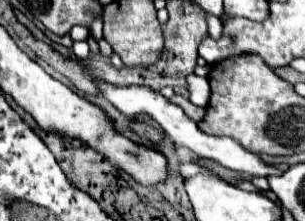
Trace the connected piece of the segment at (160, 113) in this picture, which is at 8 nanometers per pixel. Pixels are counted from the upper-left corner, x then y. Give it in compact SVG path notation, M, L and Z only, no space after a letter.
M98 82L98 86L102 88L104 98L110 100L120 112L124 112L126 116L136 116L140 112L150 114L162 126L162 130L172 138L174 144L178 144L182 148L188 148L190 152L194 152L200 158L214 160L214 162L222 164L224 168L230 168L230 170L236 170L236 172L242 172L242 174L248 174L248 176L264 176L266 178L266 176L272 176L272 174L282 174L282 170L262 162L258 154L248 152L234 138L230 138L230 136L214 136L214 134L202 132L198 128L198 124L194 120L190 120L176 104L170 104L168 98L160 96L158 92L150 92L150 88L118 88L118 86L110 86L106 82Z

